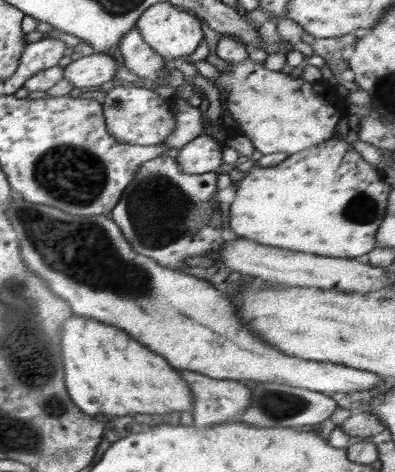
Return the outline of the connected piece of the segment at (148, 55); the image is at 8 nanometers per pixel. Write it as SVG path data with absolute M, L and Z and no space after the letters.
M134 26L126 35L121 37L119 49L124 58L123 64L140 77L140 83L143 81L153 81L157 85L165 72L165 67L170 68L170 61L157 52L143 41L141 33Z

